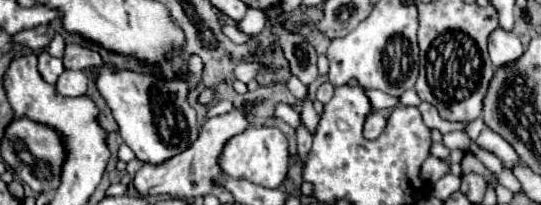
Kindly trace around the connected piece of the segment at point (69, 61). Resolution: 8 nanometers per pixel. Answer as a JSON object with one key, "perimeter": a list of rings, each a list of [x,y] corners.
{"perimeter":[[[75,44],[65,46],[65,54],[61,60],[63,66],[69,70],[91,70],[101,66],[101,56],[97,50],[87,46],[75,46]]]}

